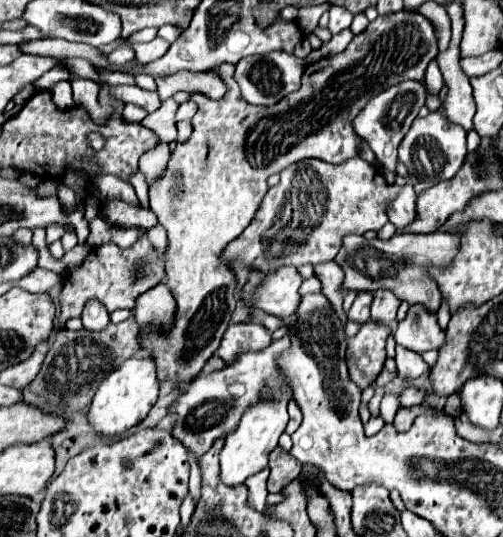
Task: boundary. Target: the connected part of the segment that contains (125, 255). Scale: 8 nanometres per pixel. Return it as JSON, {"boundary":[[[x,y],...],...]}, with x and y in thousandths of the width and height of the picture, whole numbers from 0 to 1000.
{"boundary":[[[282,438],[258,464],[239,464],[227,453],[211,453],[175,471],[167,490],[127,516],[123,546],[119,546],[119,590],[111,598],[111,613],[119,613],[135,594],[159,590],[171,561],[195,557],[223,583],[231,575],[266,575],[266,561],[278,546],[294,542],[310,527],[326,523],[326,493],[322,482],[306,475],[306,464],[290,438]]]}

